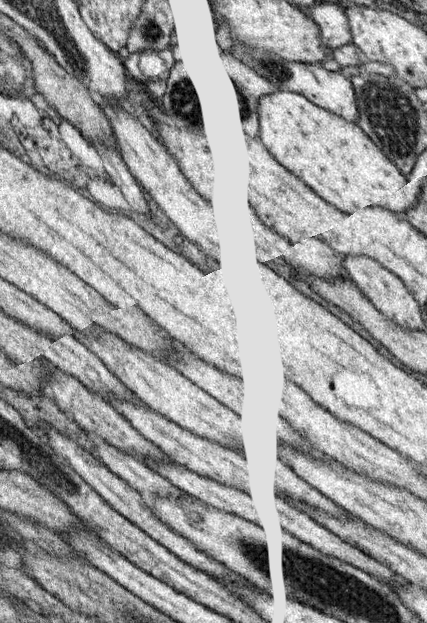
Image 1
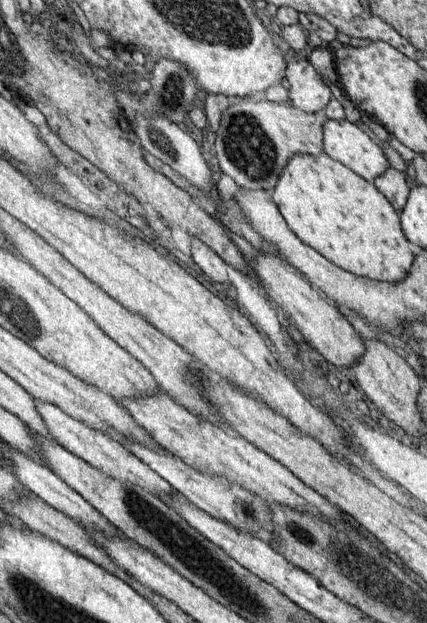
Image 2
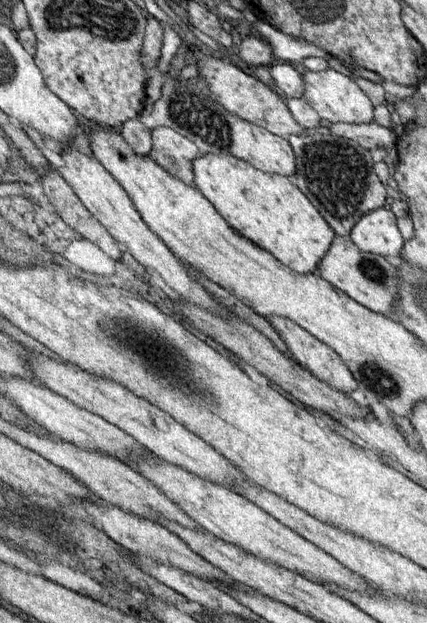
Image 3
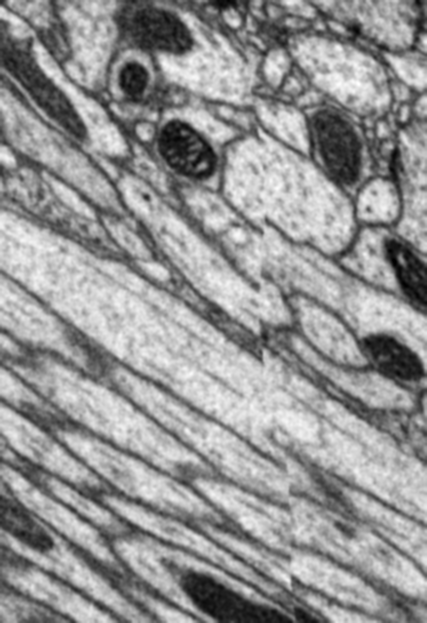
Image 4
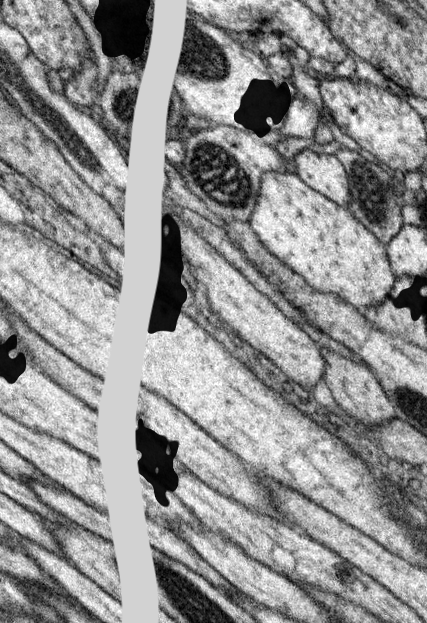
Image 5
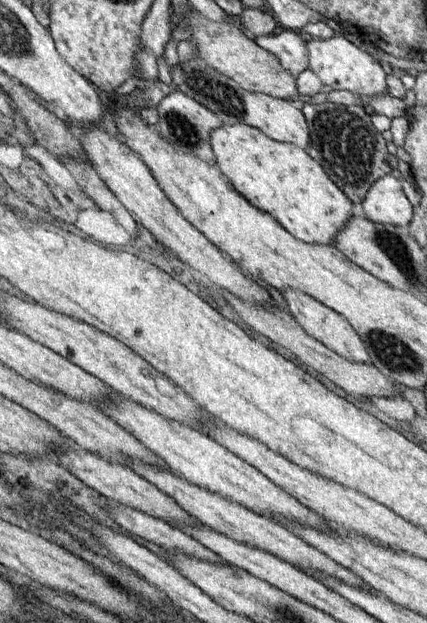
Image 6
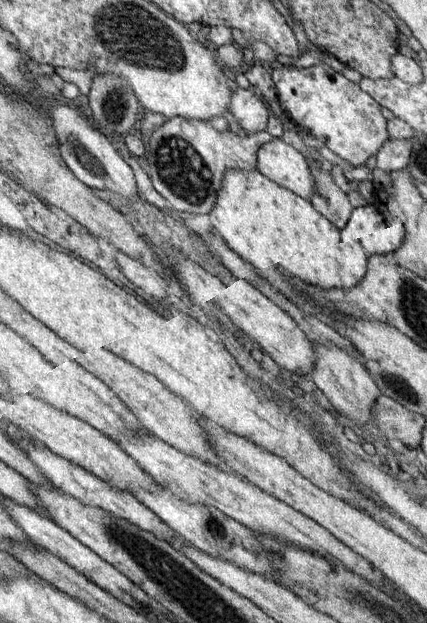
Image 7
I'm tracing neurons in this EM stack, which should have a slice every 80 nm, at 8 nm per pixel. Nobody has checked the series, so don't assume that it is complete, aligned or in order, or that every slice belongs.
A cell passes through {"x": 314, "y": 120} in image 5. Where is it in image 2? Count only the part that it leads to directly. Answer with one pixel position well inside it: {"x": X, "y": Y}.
{"x": 308, "y": 92}

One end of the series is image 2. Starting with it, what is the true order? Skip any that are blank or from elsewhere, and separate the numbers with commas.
2, 7, 5, 4, 1, 6, 3

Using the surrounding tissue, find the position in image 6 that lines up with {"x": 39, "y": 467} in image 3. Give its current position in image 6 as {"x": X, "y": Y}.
{"x": 47, "y": 433}

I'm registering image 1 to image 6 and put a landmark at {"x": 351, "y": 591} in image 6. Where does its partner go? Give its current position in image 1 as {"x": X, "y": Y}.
{"x": 392, "y": 555}

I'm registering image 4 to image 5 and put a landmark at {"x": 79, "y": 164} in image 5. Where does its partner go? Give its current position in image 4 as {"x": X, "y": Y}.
{"x": 82, "y": 146}

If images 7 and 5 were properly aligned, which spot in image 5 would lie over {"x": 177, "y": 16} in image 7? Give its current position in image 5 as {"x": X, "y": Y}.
{"x": 219, "y": 25}

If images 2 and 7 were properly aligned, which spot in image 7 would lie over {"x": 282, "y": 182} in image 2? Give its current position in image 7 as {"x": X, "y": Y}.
{"x": 219, "y": 205}

